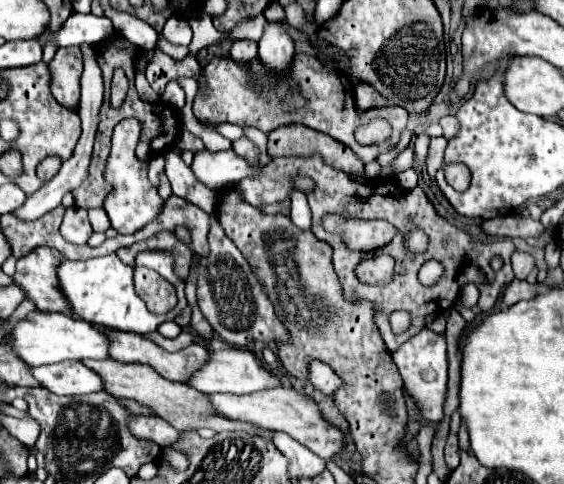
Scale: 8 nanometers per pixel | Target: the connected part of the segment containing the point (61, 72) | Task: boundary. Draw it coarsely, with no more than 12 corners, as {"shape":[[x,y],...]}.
{"shape":[[60,47],[50,61],[50,89],[68,109],[80,101],[82,51]]}

